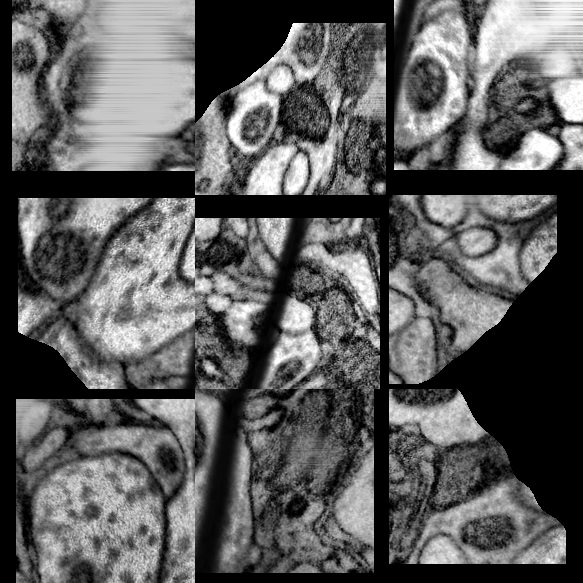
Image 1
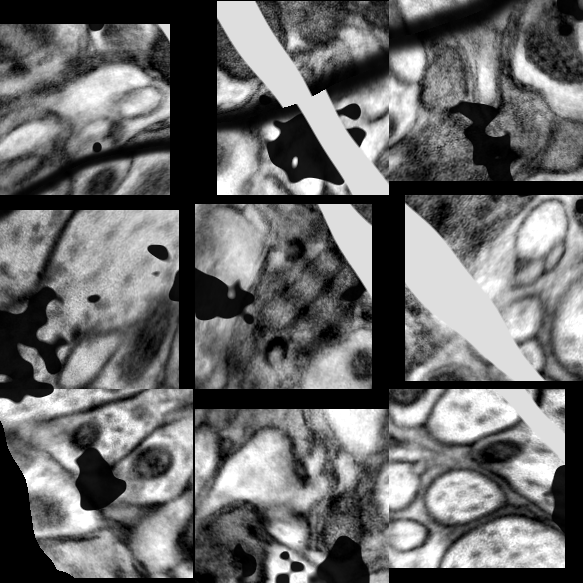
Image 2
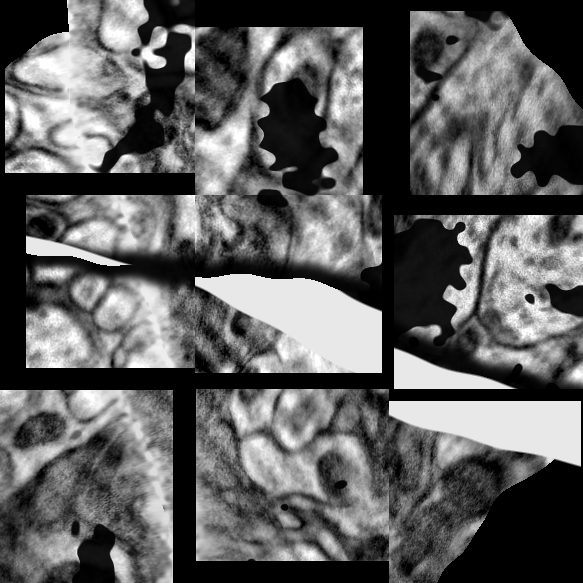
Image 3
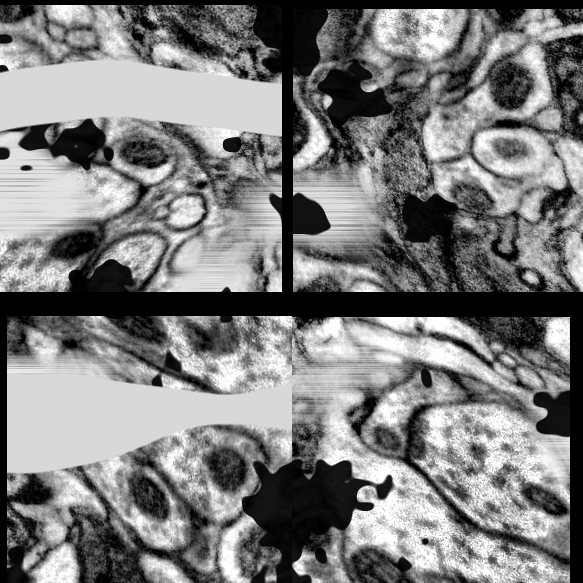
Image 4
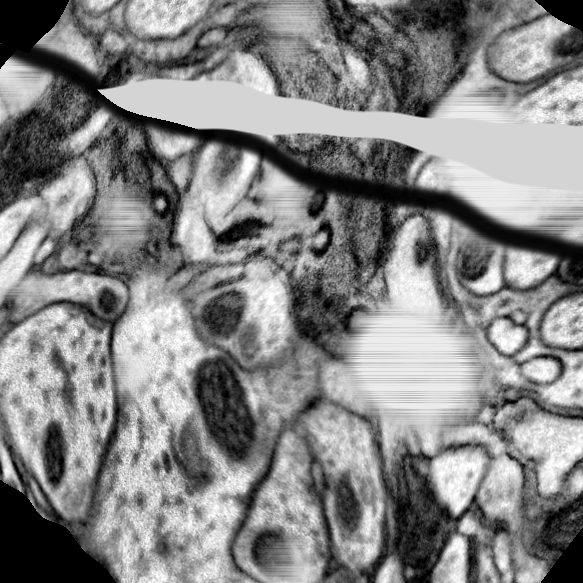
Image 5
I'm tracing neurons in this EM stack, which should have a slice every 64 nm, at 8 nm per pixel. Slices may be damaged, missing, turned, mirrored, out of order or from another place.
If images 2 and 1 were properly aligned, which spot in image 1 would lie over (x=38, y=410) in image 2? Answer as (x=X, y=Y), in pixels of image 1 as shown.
(x=165, y=335)

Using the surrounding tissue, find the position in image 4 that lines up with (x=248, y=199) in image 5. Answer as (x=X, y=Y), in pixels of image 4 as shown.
(x=530, y=188)

